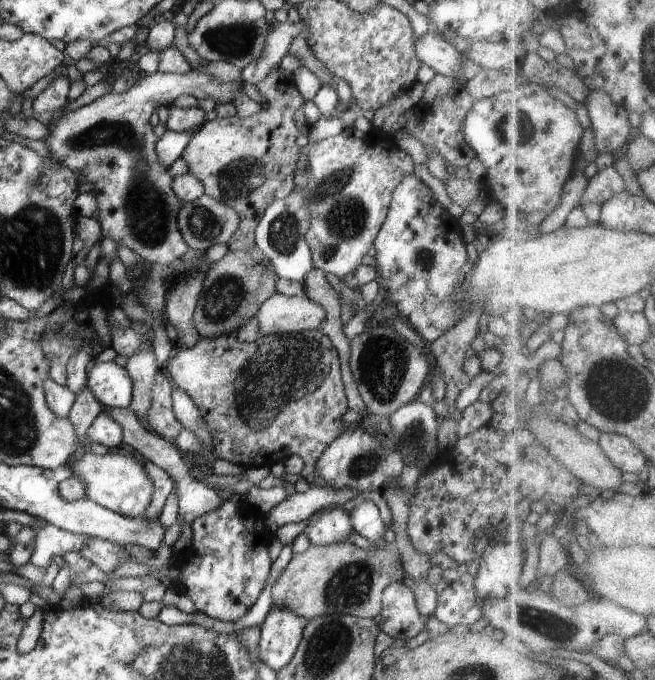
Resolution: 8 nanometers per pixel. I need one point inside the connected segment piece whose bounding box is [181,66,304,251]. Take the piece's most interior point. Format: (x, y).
(248, 163)

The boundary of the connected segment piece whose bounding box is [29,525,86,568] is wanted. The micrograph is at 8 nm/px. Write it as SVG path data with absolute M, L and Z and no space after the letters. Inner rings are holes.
M48 525L36 532L34 538L34 552L30 561L35 566L47 568L54 556L61 556L66 552L79 552L86 544L86 535L74 534Z

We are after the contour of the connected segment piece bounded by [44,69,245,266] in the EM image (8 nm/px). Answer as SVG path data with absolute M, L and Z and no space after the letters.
M191 69L188 74L175 74L175 73L166 73L166 72L157 72L157 73L146 73L144 77L138 79L138 82L131 88L127 89L123 93L115 93L110 92L105 96L94 100L91 104L86 106L82 106L82 108L78 108L77 110L72 110L72 112L68 112L68 114L64 114L62 118L58 118L55 125L48 127L48 138L44 140L46 142L46 148L48 148L48 156L50 158L56 158L60 164L64 164L66 168L70 168L74 174L76 174L76 179L78 183L90 183L94 188L92 188L91 193L96 196L96 200L98 200L98 208L96 208L96 221L100 225L102 229L102 240L105 238L110 238L116 242L117 246L120 244L124 244L126 248L129 248L130 251L138 254L145 262L148 264L172 264L172 262L176 262L176 260L180 260L187 255L190 255L192 251L184 242L182 238L182 234L180 234L180 230L178 230L178 226L176 224L176 216L178 216L178 210L182 208L182 203L176 197L176 194L172 192L172 176L168 174L169 168L164 168L162 164L160 164L160 160L158 160L158 156L156 154L156 142L159 140L154 135L154 129L150 125L150 117L155 110L158 111L159 108L168 107L174 103L174 101L182 95L192 95L197 100L199 99L212 99L216 100L216 106L223 104L235 104L234 102L234 93L235 92L244 92L245 84L243 82L226 82L226 80L218 80L218 78L214 78L214 76L210 76L210 74L204 74L204 72L198 72L198 70Z

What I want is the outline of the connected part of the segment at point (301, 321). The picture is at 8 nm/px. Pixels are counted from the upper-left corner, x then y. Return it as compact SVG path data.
M278 293L270 296L255 316L262 336L321 330L320 326L326 319L324 308L307 296L285 296Z

